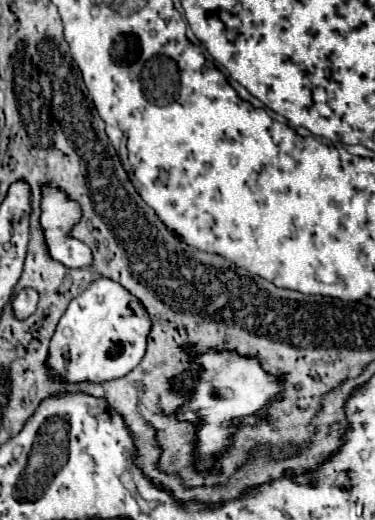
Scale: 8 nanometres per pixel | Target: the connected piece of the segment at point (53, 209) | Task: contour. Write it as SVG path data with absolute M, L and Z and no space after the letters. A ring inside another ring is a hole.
M42 187L42 217L40 225L44 227L46 243L50 255L64 263L68 268L86 268L92 261L92 251L82 241L68 237L68 231L80 219L80 207L76 201L70 201L64 191Z

